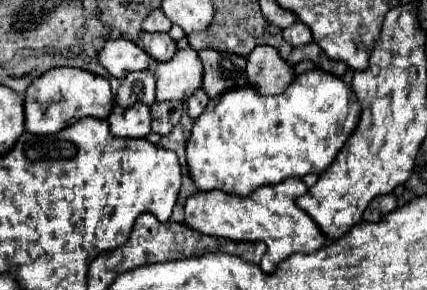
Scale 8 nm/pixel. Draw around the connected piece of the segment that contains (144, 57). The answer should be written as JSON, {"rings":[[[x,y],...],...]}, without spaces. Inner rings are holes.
{"rings":[[[112,38],[104,42],[100,50],[98,62],[106,68],[114,78],[124,78],[134,70],[144,70],[150,66],[150,56],[134,42],[124,38]]]}

